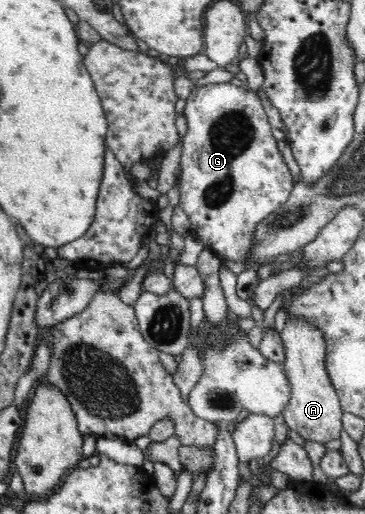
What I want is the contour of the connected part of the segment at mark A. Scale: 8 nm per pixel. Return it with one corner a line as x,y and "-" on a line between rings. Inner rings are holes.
289,314
280,336
286,350
286,360
281,364
291,384
291,397
283,409
283,419
290,429
309,441
322,444
331,439
339,439
344,409
326,370
326,345
321,331
316,325

